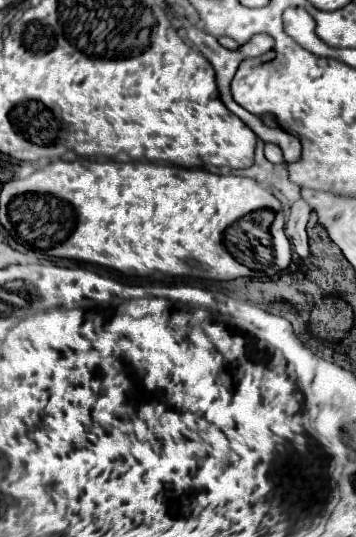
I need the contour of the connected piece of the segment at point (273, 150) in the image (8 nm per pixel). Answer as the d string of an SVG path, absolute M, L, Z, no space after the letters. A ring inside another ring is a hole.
M266 143L264 147L264 155L268 161L272 163L283 163L284 157L282 157L282 151L278 145L272 145L272 143Z

